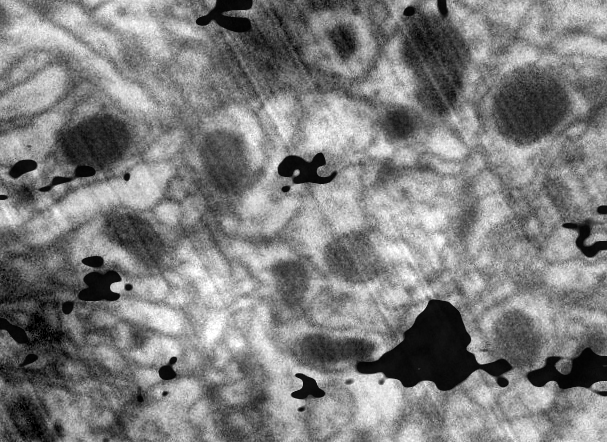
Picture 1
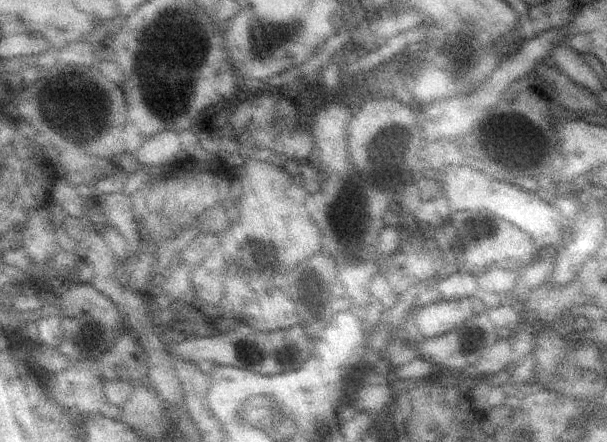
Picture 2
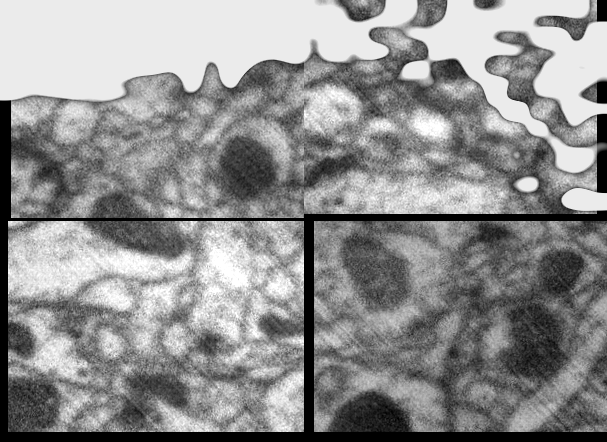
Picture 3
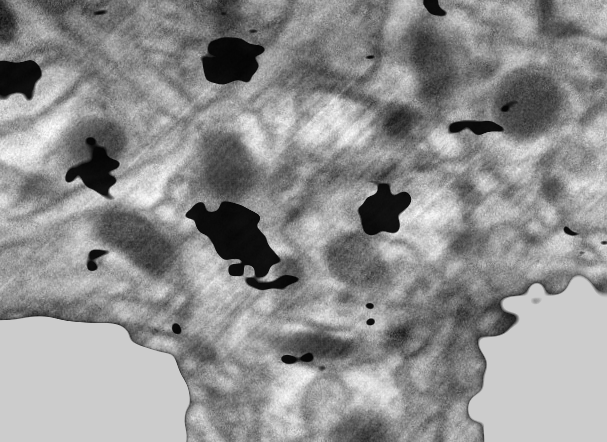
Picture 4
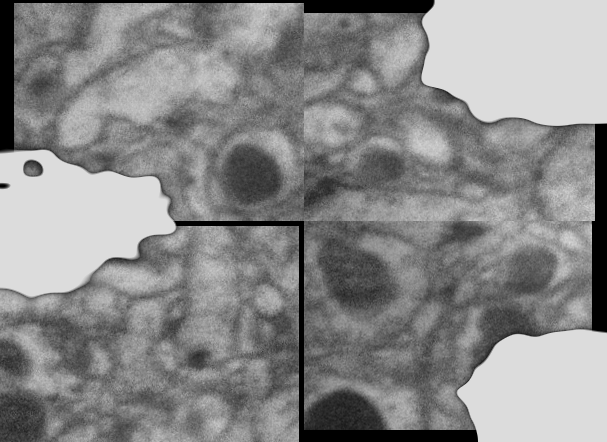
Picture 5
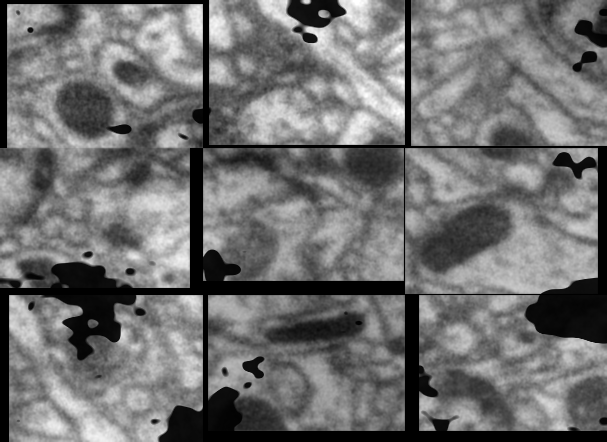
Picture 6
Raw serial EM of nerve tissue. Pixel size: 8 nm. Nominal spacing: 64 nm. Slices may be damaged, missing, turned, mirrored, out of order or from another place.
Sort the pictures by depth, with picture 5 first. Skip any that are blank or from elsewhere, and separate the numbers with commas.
5, 3, 6, 4, 1, 2

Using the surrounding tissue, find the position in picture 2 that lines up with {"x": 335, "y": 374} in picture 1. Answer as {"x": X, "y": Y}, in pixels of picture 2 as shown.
{"x": 271, "y": 374}

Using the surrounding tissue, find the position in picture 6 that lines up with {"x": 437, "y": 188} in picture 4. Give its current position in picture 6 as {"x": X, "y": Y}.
{"x": 156, "y": 181}

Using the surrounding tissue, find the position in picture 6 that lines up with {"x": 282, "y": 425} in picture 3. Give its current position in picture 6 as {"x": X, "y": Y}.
{"x": 336, "y": 424}

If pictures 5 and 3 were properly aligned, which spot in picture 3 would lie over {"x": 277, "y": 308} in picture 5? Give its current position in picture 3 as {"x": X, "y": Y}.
{"x": 289, "y": 293}

